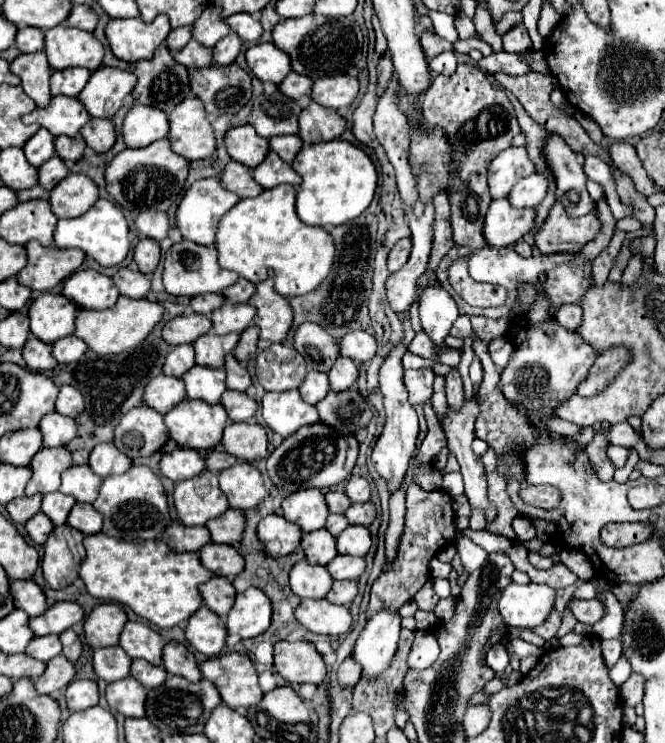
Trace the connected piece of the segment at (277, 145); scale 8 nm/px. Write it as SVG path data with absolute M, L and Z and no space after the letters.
M281 135L277 139L269 139L271 151L275 151L285 163L291 163L295 159L301 145L303 143L301 143L301 139L297 135Z

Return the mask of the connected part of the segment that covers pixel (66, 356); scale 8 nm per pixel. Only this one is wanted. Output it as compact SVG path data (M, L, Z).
M69 335L69 337L63 337L57 343L53 343L51 353L57 359L57 363L73 363L73 361L81 359L85 351L87 351L87 345L79 337Z

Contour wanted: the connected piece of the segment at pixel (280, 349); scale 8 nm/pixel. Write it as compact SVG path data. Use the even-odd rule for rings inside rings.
M283 343L269 345L257 355L255 375L265 391L289 391L301 387L305 379L305 359Z

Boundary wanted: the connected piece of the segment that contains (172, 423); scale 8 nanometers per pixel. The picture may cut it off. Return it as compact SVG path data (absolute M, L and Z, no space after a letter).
M183 399L177 407L173 407L173 411L165 415L169 437L179 445L197 451L209 451L221 443L227 421L229 419L223 405L207 405L191 399Z

